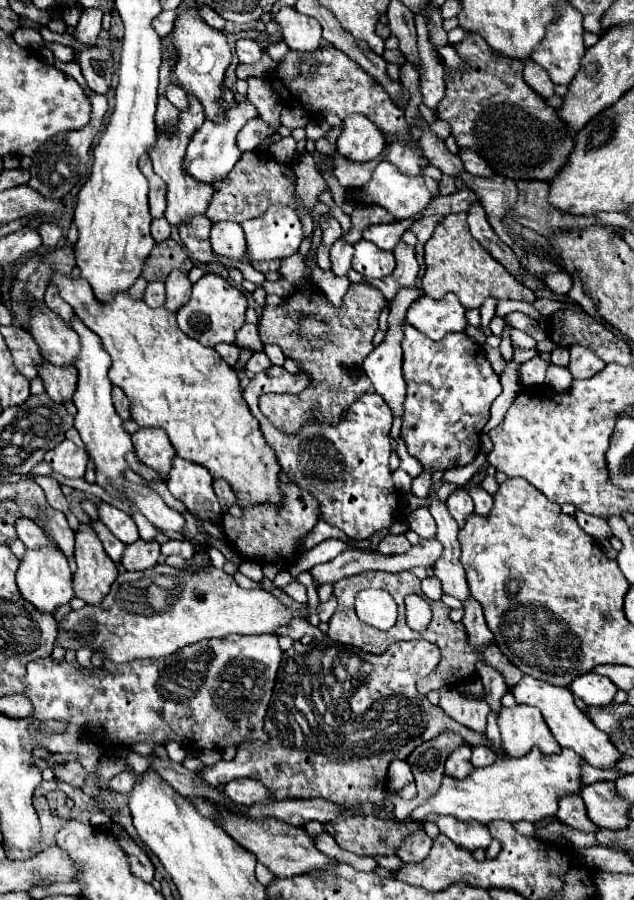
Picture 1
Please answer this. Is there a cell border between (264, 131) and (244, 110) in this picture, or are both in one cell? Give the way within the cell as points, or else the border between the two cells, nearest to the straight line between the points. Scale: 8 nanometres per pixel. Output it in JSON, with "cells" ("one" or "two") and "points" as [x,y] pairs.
{"cells":"two","points":[[242,152],[239,151],[236,144],[237,133],[240,133],[241,129],[250,120],[259,116]]}

